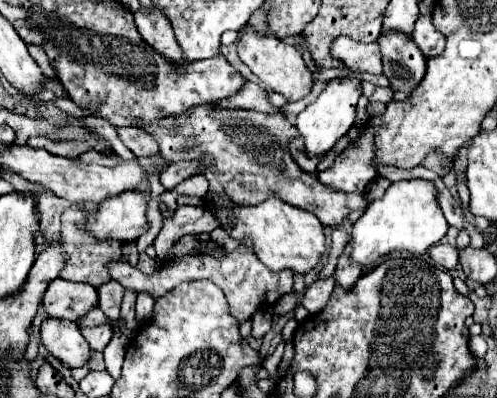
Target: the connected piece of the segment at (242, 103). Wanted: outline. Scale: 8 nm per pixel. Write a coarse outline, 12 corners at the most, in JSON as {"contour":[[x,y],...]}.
{"contour":[[247,83],[221,107],[253,109],[263,113],[279,111],[269,103],[267,91]]}

